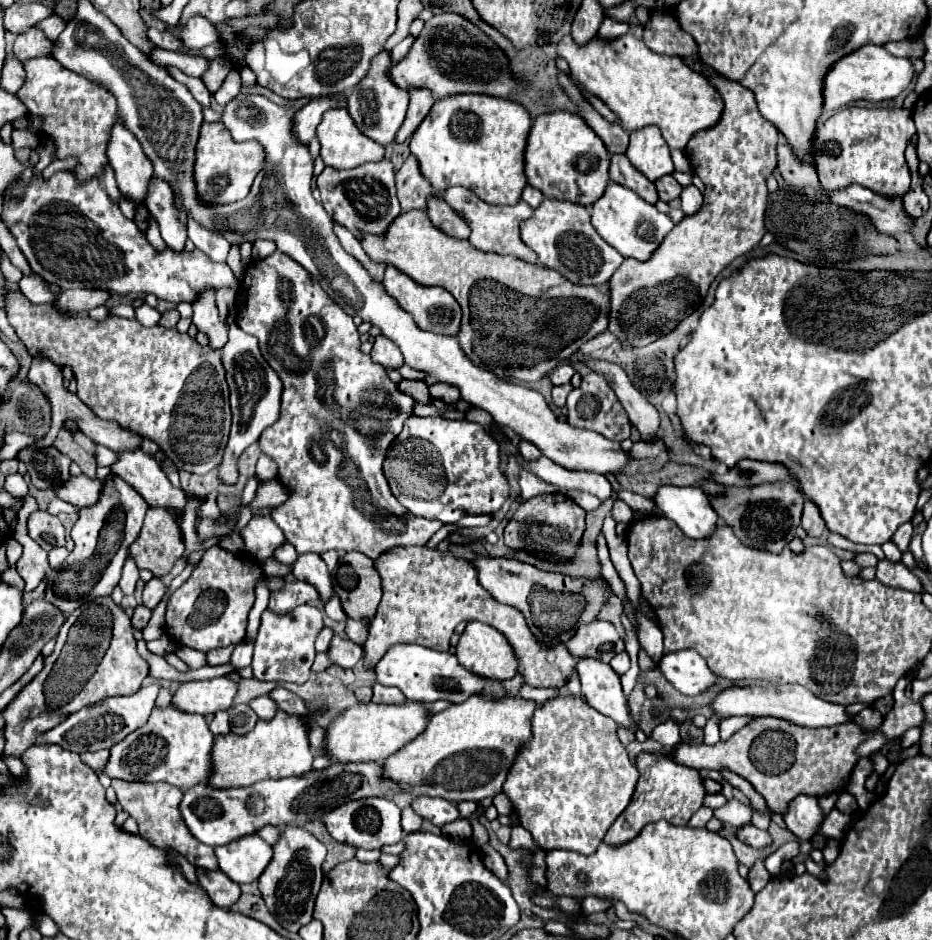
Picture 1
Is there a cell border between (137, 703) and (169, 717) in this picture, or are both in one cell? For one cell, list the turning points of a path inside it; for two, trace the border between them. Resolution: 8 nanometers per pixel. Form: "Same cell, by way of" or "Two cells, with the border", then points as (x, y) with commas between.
Two cells, with the border (109, 749), (118, 745), (118, 742), (123, 742), (126, 736), (133, 734), (138, 728), (145, 726), (155, 707)

